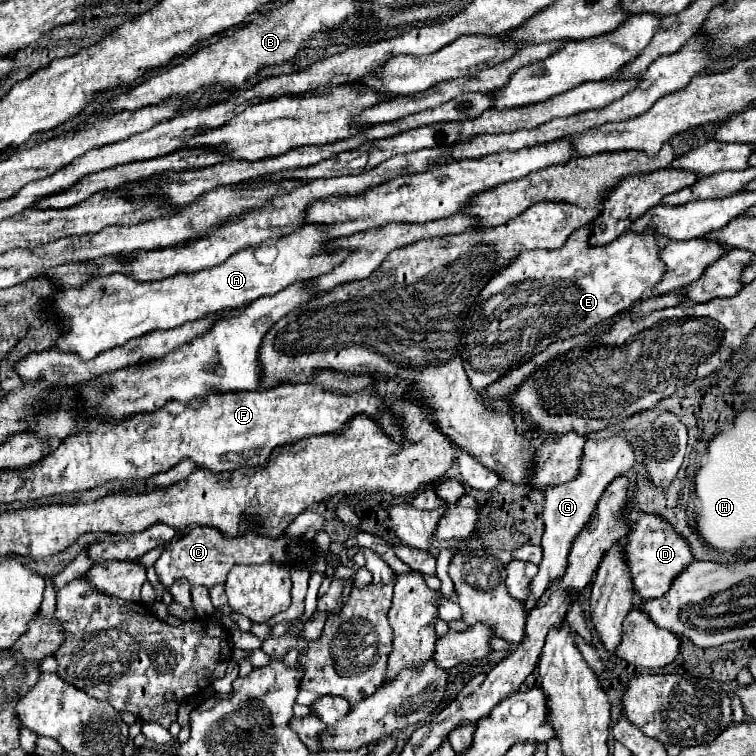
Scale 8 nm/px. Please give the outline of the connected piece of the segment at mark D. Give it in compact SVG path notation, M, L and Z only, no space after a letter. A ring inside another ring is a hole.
M630 509L628 519L632 523L632 529L626 535L624 551L626 551L628 565L632 569L634 589L638 591L638 595L642 599L662 597L670 589L672 581L694 561L692 547L668 523L668 519L664 519L658 513L646 513L646 511L640 511L640 509Z

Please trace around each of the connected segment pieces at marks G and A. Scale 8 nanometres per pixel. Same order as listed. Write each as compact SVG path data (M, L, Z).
M624 431L614 433L608 439L590 437L588 445L584 445L584 459L582 459L582 465L580 465L580 475L572 483L564 483L564 485L546 489L546 505L544 505L546 531L544 531L542 543L540 543L542 549L544 549L544 559L540 563L538 575L528 585L532 601L538 601L548 587L562 581L564 571L568 567L568 551L572 549L576 535L590 521L590 517L596 509L596 503L598 503L600 495L604 493L604 489L608 487L608 483L612 483L612 479L616 479L622 473L628 473L628 469L634 467L634 463L636 463L634 455L636 455L634 445L624 435Z
M312 223L280 241L248 247L228 257L222 265L198 273L178 273L158 281L136 281L130 275L114 273L104 279L88 281L78 289L66 289L48 305L68 327L58 349L76 351L82 359L94 359L100 351L124 345L128 339L154 329L172 329L216 311L248 305L264 295L276 295L292 283L316 279L332 271L352 253L342 247L332 249L332 243L334 239L328 235L328 225Z

